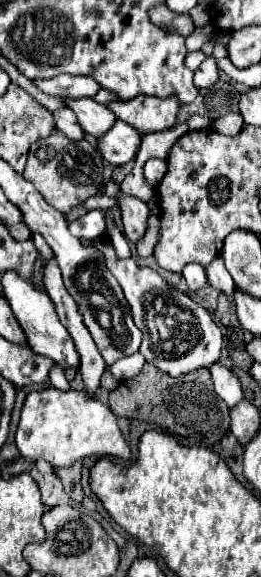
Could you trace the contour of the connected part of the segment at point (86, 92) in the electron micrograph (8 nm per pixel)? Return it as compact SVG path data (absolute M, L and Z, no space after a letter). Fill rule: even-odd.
M56 75L56 77L50 77L50 79L40 79L40 81L34 81L36 87L48 95L54 95L54 97L64 97L64 95L70 95L70 97L94 97L98 91L100 91L100 85L94 77L88 77L88 75Z

